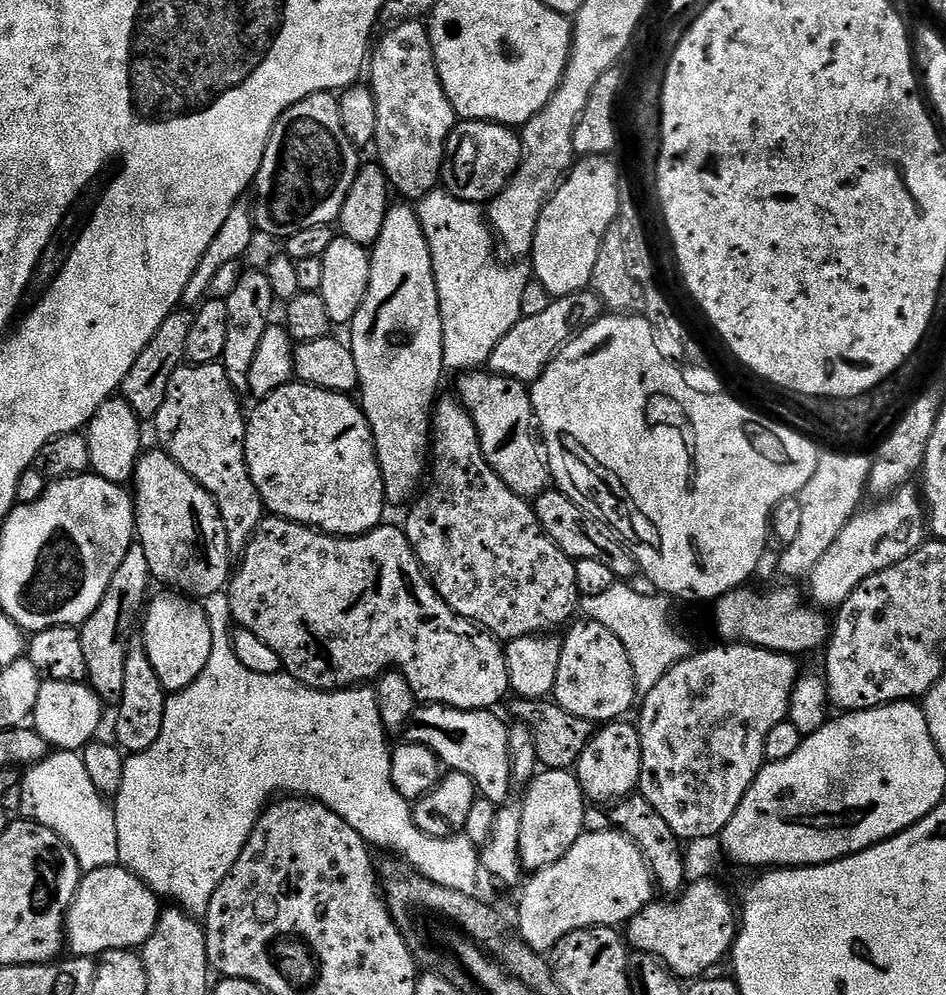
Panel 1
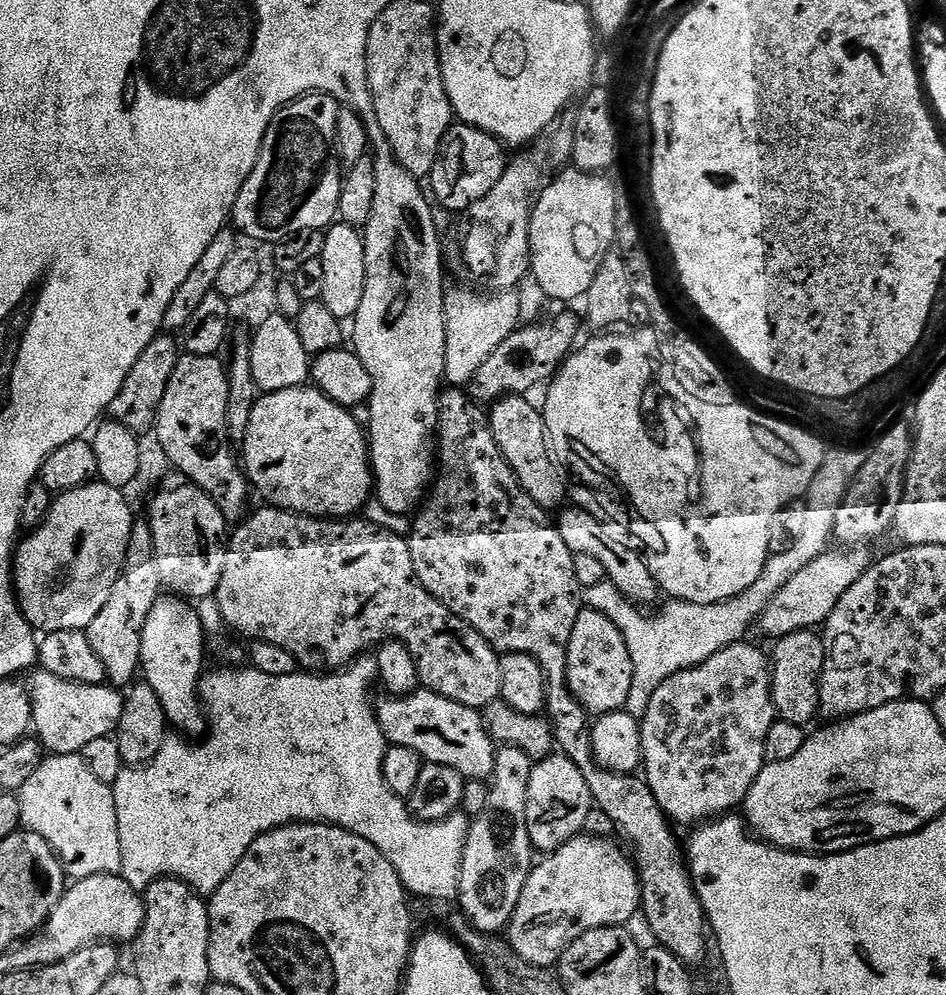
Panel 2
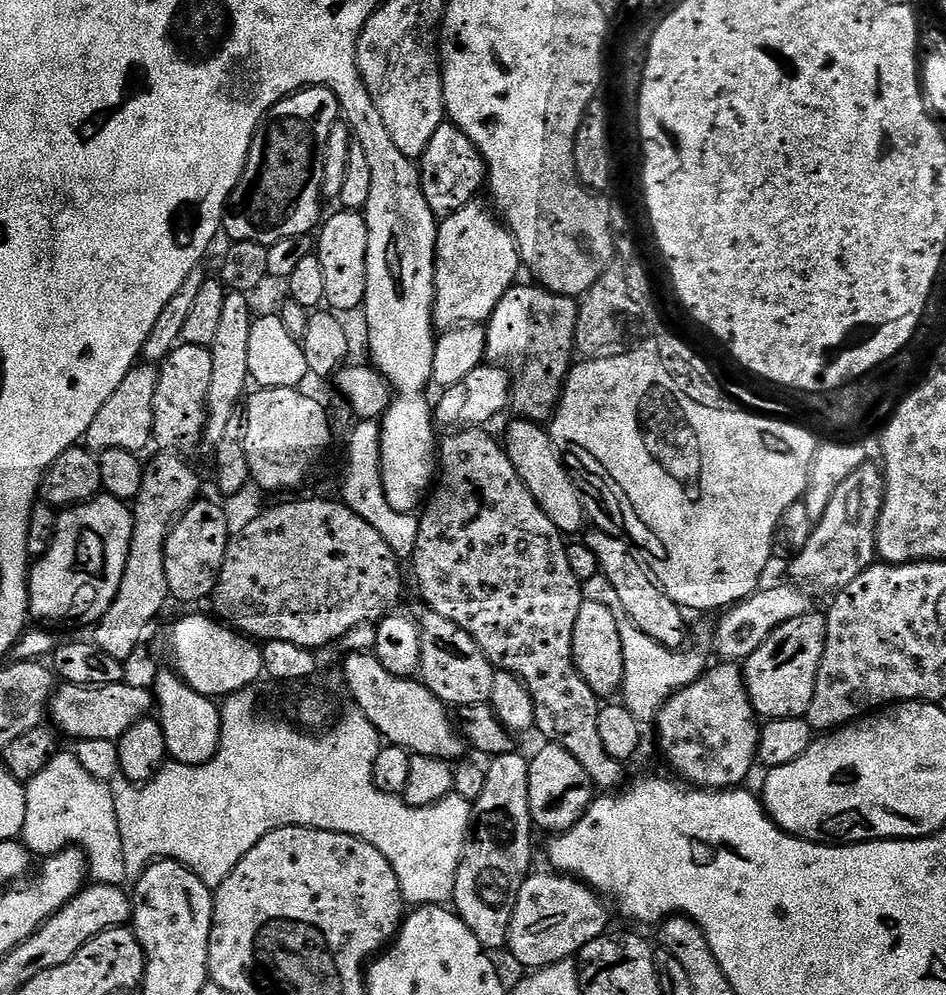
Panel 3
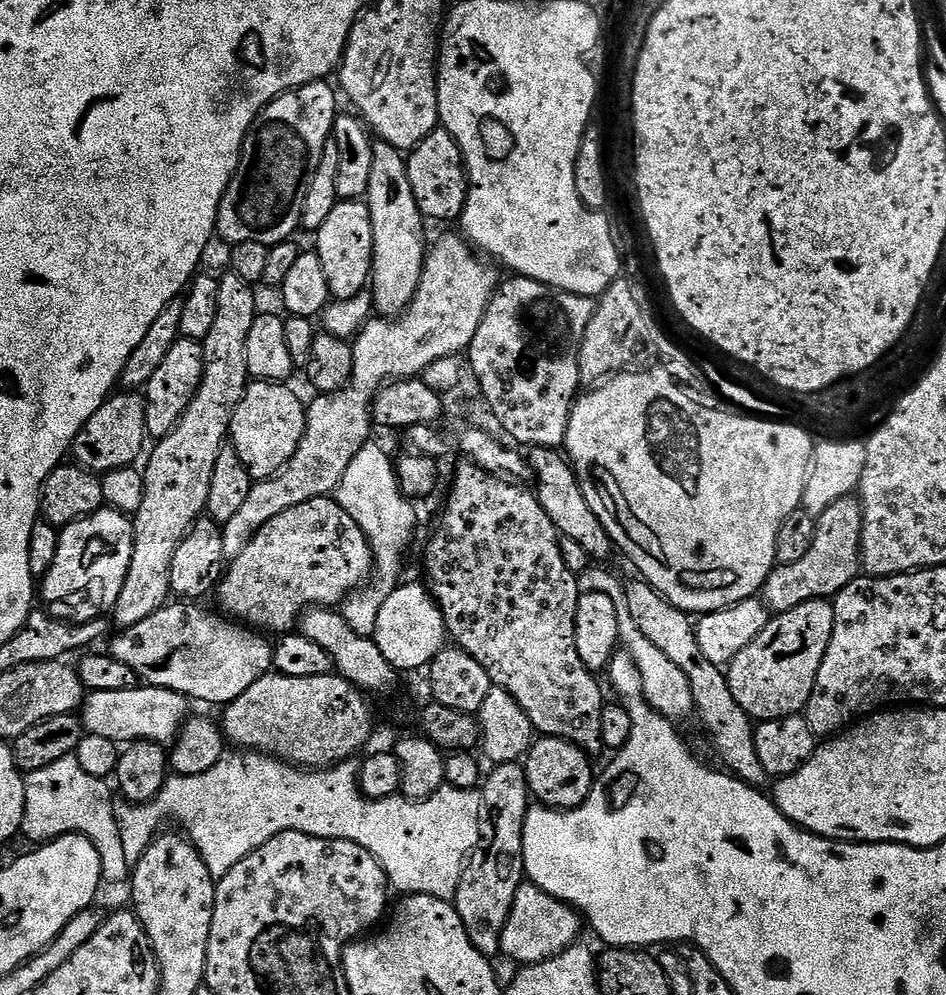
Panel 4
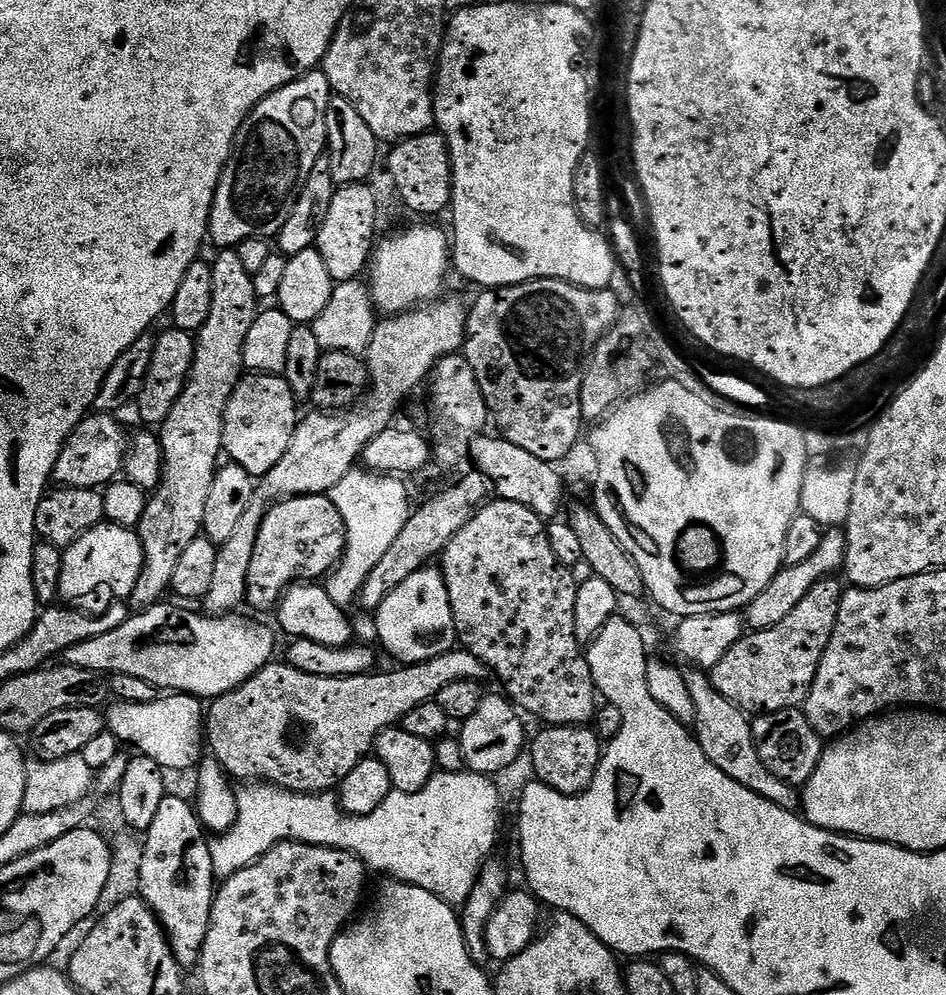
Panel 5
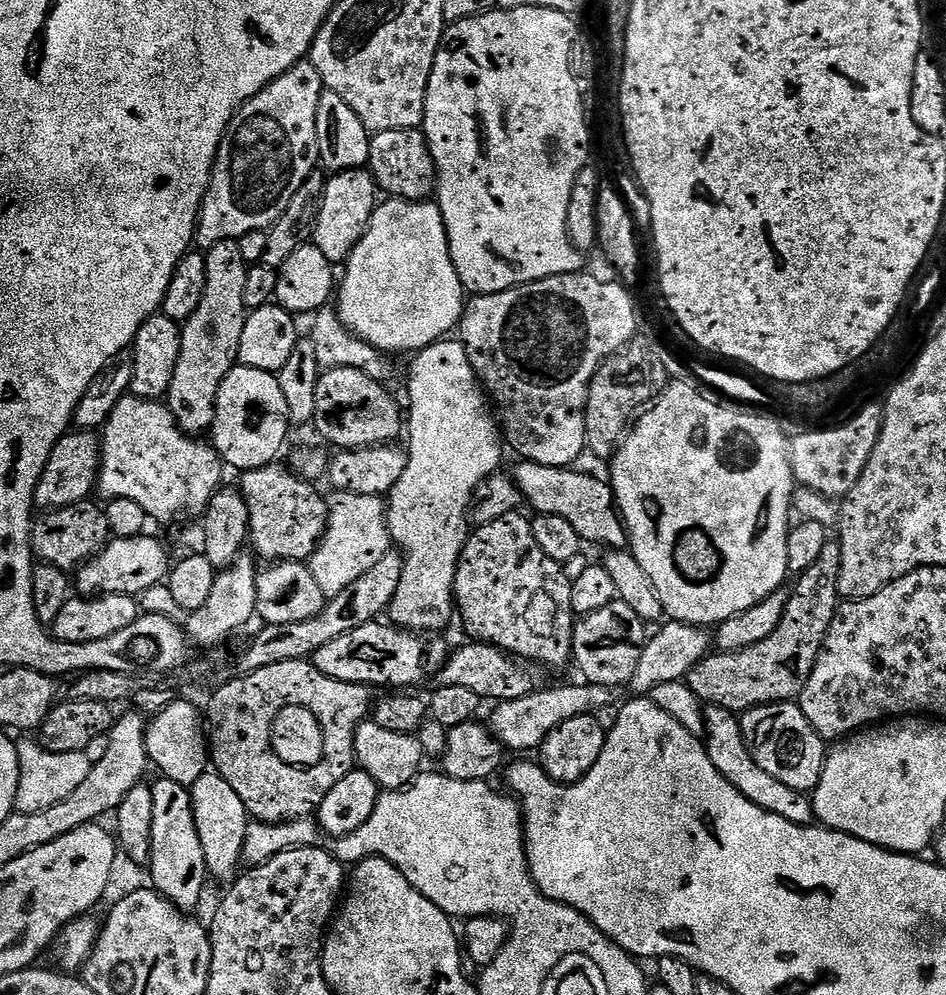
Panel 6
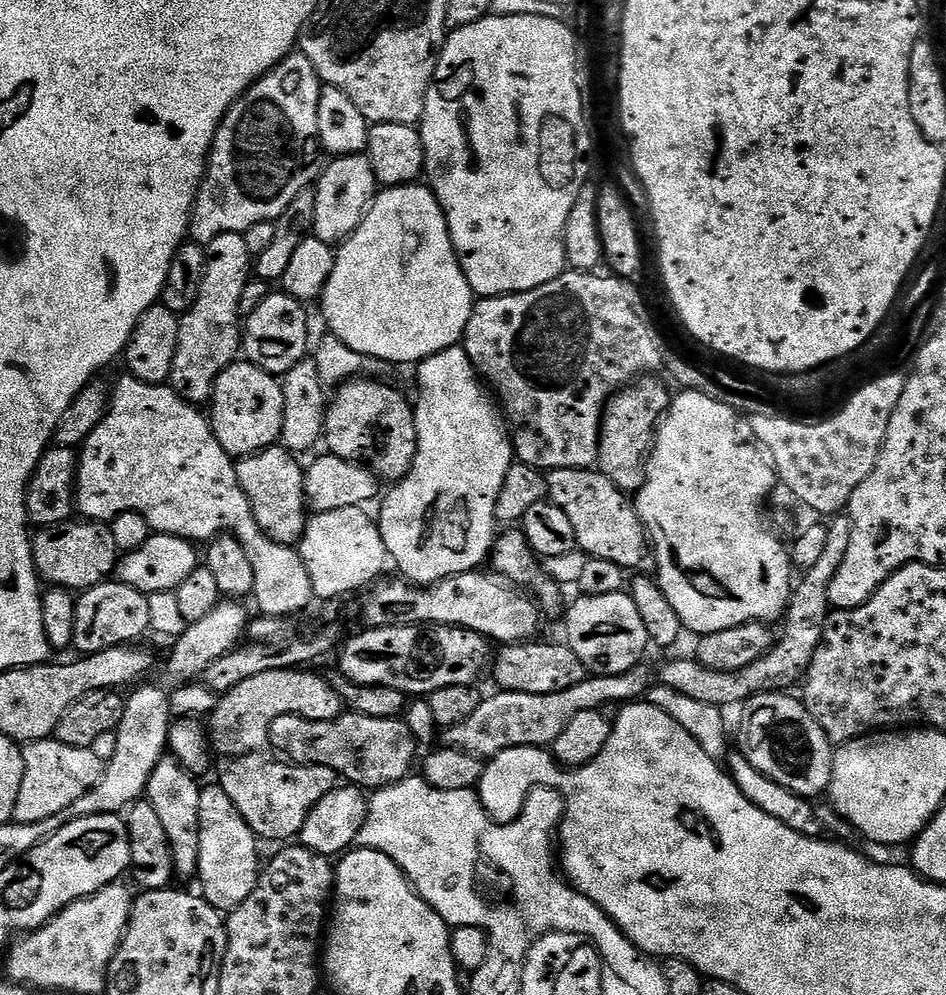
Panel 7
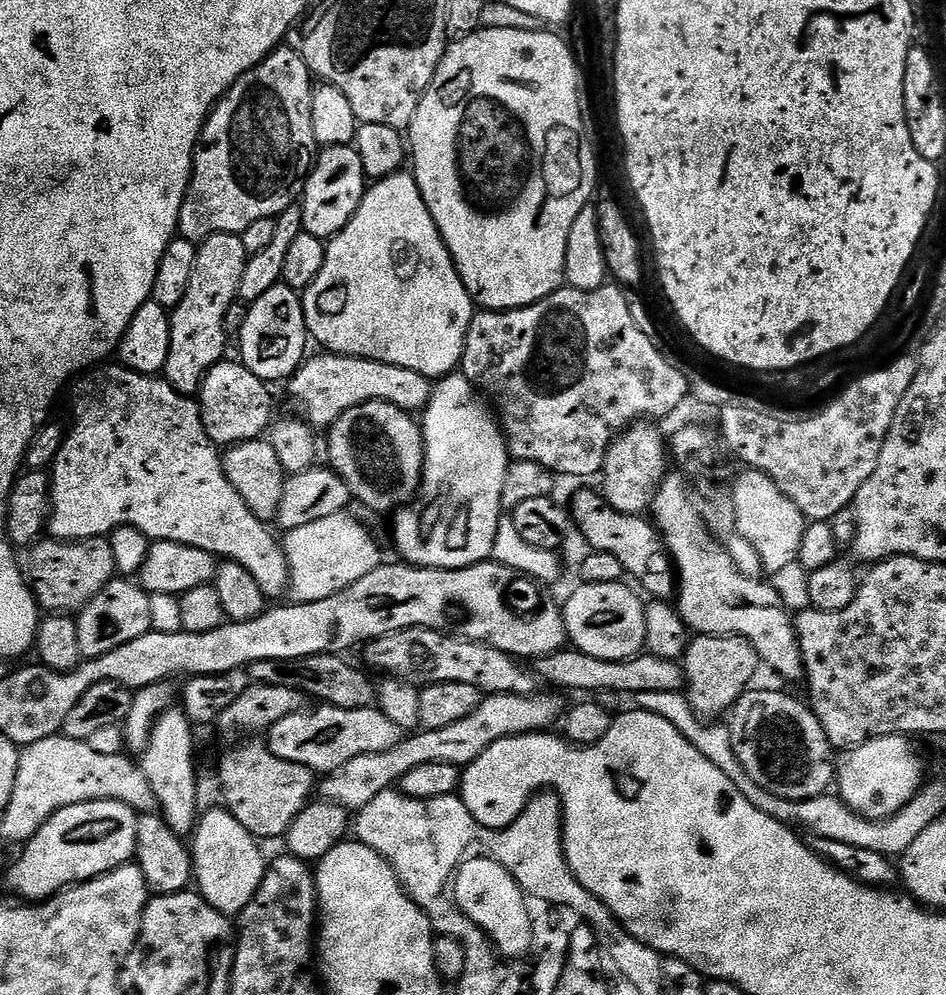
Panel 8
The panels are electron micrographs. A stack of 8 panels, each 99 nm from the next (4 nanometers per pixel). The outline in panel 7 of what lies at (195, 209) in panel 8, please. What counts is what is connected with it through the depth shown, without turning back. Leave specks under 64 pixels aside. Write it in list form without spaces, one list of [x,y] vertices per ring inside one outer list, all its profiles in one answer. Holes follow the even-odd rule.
[[[293,54],[285,58],[261,76],[224,116],[220,129],[208,153],[208,171],[200,183],[200,193],[196,195],[196,205],[192,208],[190,236],[195,243],[207,245],[215,236],[227,232],[243,234],[258,222],[275,222],[302,194],[304,188],[315,185],[321,171],[319,164],[322,149],[318,130],[318,98],[322,81],[314,70],[310,58],[303,54]]]

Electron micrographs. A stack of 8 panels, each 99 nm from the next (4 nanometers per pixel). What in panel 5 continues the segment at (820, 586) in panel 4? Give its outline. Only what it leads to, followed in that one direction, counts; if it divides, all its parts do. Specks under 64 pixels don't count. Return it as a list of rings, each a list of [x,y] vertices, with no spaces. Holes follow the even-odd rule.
[[[829,527],[821,535],[820,544],[810,554],[810,558],[806,558],[801,564],[789,564],[781,568],[778,575],[770,582],[770,586],[766,586],[766,590],[762,590],[758,598],[749,602],[742,612],[745,625],[754,632],[770,630],[770,626],[778,626],[778,622],[782,622],[782,618],[786,618],[786,614],[790,614],[790,610],[794,610],[794,606],[798,606],[798,602],[802,602],[802,598],[810,594],[815,584],[835,577],[843,569],[845,558],[846,534],[843,527]]]

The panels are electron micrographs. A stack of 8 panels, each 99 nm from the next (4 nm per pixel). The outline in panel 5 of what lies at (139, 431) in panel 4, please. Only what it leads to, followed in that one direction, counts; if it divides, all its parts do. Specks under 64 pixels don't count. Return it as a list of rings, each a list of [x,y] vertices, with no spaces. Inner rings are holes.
[[[89,414],[70,434],[70,438],[62,446],[58,454],[58,462],[52,468],[51,479],[62,488],[95,488],[103,489],[125,471],[126,457],[130,451],[130,436],[124,433],[117,417],[112,414]]]

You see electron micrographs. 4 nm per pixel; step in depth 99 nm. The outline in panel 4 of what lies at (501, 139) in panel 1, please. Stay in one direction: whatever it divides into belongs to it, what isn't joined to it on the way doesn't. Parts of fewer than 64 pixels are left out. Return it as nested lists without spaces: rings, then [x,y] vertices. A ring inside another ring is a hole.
[[[437,126],[417,148],[407,153],[406,159],[410,190],[414,190],[418,210],[424,215],[425,221],[459,221],[468,193],[468,172],[464,168],[462,150],[458,150],[458,142],[454,142],[454,138],[445,128]]]

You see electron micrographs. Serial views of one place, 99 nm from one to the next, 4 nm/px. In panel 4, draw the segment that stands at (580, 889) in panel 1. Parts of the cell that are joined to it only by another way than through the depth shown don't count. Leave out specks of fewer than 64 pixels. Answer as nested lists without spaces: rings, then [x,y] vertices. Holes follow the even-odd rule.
[[[521,884],[518,894],[514,894],[514,906],[506,926],[502,930],[500,951],[506,957],[517,960],[517,965],[541,964],[544,960],[562,954],[581,939],[582,917],[575,908],[546,894],[536,884]]]

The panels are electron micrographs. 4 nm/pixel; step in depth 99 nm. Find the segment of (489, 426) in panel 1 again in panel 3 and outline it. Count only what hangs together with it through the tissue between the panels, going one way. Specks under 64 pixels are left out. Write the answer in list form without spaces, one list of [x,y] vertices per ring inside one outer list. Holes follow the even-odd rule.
[[[516,418],[513,421],[508,428],[508,437],[503,437],[502,443],[518,478],[522,478],[534,502],[538,502],[542,514],[546,514],[546,518],[554,522],[554,526],[561,534],[578,531],[583,524],[586,524],[584,503],[580,497],[580,491],[572,481],[571,472],[560,459],[560,453],[552,446],[551,435],[532,420]]]

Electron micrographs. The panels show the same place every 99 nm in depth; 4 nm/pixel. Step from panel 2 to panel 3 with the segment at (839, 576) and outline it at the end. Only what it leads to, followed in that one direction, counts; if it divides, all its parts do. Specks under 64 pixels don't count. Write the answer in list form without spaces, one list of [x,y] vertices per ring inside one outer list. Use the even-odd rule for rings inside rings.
[[[785,582],[777,588],[761,587],[752,593],[747,600],[733,604],[723,613],[720,625],[716,628],[716,648],[720,651],[719,659],[724,662],[743,662],[748,659],[778,626],[790,622],[790,618],[802,618],[807,612],[813,611],[813,597],[799,586]]]

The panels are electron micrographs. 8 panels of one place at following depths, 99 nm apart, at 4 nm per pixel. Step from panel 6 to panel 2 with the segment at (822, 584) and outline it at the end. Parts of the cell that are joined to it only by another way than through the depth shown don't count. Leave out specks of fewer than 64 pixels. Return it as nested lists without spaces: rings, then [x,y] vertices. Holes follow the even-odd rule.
[[[819,631],[795,632],[789,636],[775,641],[776,649],[770,652],[772,666],[772,704],[776,707],[776,715],[786,722],[794,722],[801,726],[808,726],[820,714],[820,679],[822,678],[822,666],[826,662],[826,650],[824,638]]]

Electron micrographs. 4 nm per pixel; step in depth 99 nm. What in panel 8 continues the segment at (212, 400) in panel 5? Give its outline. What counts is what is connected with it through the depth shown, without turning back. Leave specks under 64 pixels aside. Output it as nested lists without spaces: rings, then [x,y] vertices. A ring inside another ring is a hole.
[[[219,232],[197,247],[194,274],[190,274],[190,286],[186,286],[186,298],[177,308],[171,309],[170,358],[166,358],[163,379],[183,396],[195,397],[204,385],[206,374],[225,359],[224,347],[230,340],[226,330],[226,310],[237,303],[242,273],[246,271],[249,255],[242,246],[239,235]]]

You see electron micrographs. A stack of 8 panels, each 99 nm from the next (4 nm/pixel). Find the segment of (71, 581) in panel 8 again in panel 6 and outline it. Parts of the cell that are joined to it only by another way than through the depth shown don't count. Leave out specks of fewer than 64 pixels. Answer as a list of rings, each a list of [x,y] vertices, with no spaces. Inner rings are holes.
[[[89,498],[65,508],[41,511],[32,521],[32,554],[37,561],[65,570],[76,570],[97,556],[113,539],[103,507]]]

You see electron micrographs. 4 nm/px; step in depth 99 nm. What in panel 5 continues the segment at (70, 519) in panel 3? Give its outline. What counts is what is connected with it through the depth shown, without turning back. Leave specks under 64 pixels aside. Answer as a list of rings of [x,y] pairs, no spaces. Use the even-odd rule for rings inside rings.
[[[107,522],[90,529],[78,542],[63,549],[62,582],[59,599],[81,612],[99,614],[111,604],[129,599],[144,565],[144,551],[133,529]]]

